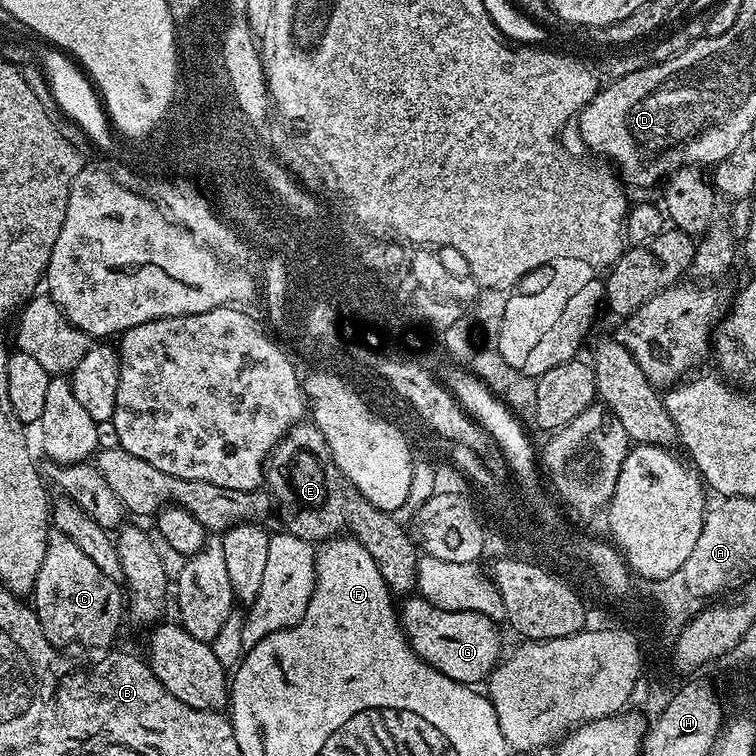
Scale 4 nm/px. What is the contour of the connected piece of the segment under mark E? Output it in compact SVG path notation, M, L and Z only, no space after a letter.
M301 422L295 424L287 436L276 445L266 465L266 491L272 498L275 515L280 515L283 531L294 534L303 540L323 542L333 536L347 533L353 536L366 550L370 550L370 558L380 568L382 578L387 582L388 589L393 594L412 594L417 591L416 563L420 561L421 553L415 539L391 516L391 511L376 508L367 495L361 494L349 484L348 480L338 470L334 458L330 454L330 446L315 424Z

